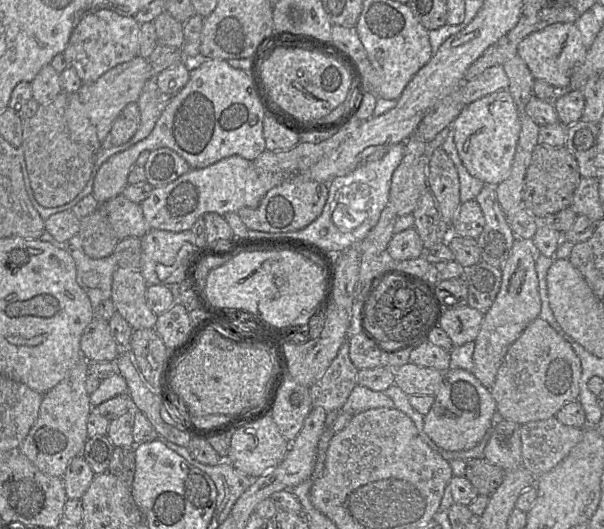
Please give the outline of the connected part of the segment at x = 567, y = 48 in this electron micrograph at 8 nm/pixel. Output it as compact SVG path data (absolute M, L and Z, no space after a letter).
M555 23L525 37L517 47L517 55L526 63L535 80L567 89L571 75L585 61L587 47L575 23Z

